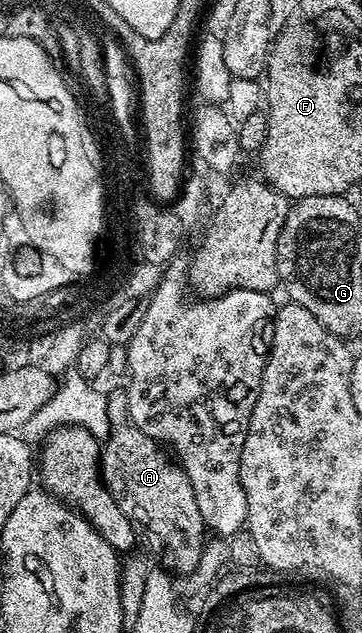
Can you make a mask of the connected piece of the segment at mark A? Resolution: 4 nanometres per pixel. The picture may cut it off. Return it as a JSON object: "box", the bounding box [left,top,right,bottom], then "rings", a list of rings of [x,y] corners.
{"box":[101,387,206,576],"rings":[[[127,387],[107,389],[105,396],[112,429],[101,447],[101,480],[122,514],[130,518],[147,544],[156,548],[159,563],[175,575],[187,576],[199,564],[206,543],[206,525],[193,484],[163,445],[132,424]]]}

